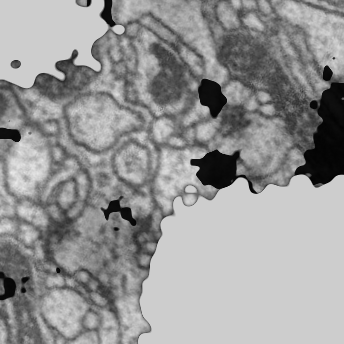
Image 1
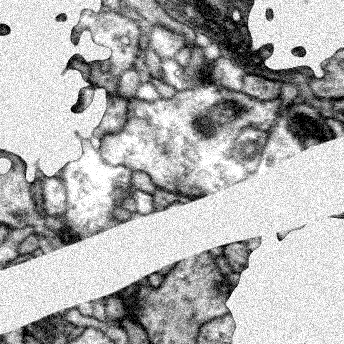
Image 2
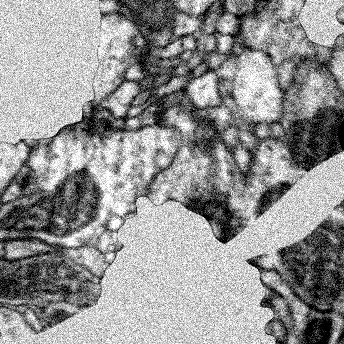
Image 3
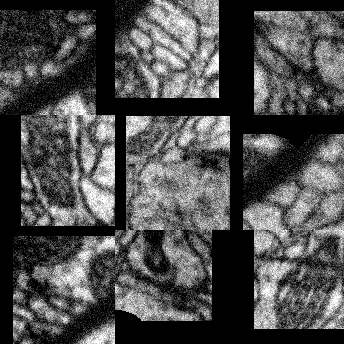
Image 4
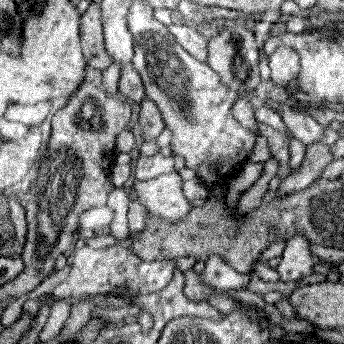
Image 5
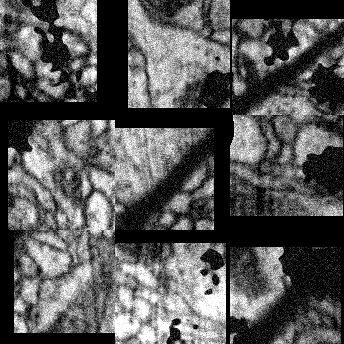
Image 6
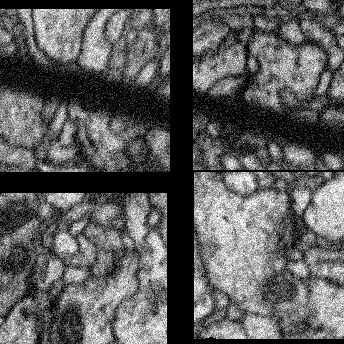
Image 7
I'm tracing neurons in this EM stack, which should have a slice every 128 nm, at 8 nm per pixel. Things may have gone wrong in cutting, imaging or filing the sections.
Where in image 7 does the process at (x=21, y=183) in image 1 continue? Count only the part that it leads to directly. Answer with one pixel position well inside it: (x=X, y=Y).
(x=336, y=208)

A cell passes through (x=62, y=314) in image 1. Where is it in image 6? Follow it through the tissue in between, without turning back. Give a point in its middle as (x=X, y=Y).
(x=238, y=138)

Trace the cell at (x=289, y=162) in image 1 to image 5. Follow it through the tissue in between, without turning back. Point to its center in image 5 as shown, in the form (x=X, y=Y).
(x=130, y=85)

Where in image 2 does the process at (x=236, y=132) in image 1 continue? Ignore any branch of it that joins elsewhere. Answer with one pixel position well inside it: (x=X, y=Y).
(x=228, y=75)

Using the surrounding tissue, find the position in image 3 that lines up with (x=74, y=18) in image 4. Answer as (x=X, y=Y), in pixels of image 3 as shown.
(x=183, y=85)

